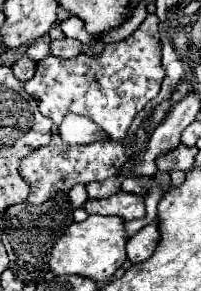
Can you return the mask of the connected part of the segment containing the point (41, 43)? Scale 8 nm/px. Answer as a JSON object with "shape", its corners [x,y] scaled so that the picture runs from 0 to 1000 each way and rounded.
{"shape":[[[204,131],[204,137],[164,144],[164,151],[144,151],[134,172],[124,172],[124,192],[154,199],[164,213],[194,213],[194,206],[254,192],[254,137],[244,131]]]}

